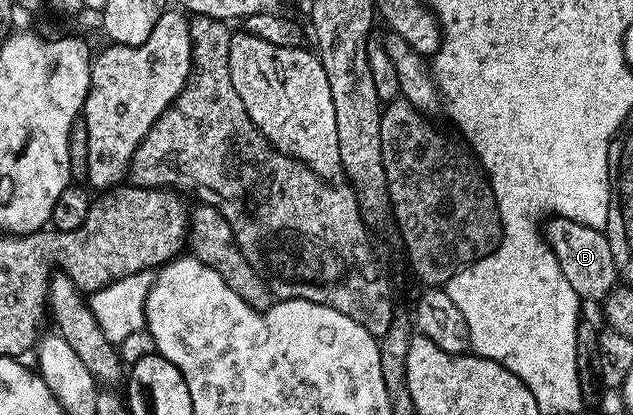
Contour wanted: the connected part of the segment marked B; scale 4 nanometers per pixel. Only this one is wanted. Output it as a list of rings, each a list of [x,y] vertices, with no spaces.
[[[555,215],[546,222],[545,240],[555,253],[565,279],[569,279],[569,287],[573,287],[580,299],[587,300],[588,297],[589,300],[599,303],[616,288],[613,251],[609,251],[607,234],[603,229],[594,229],[591,225],[582,225],[568,217]]]

